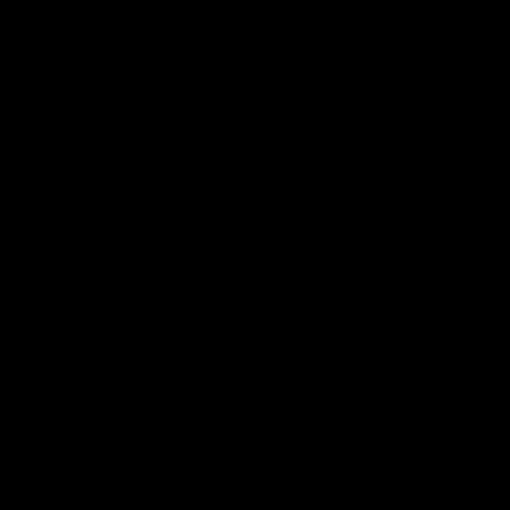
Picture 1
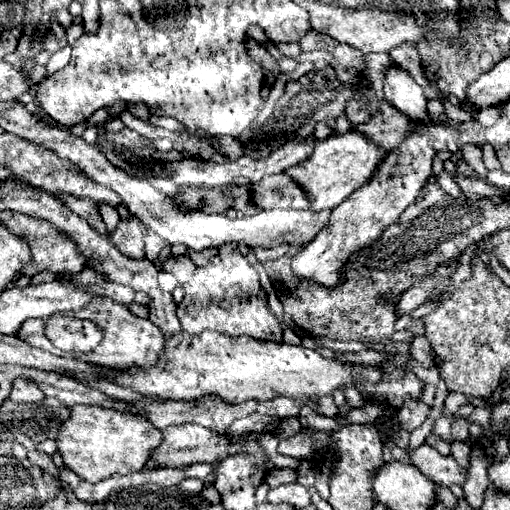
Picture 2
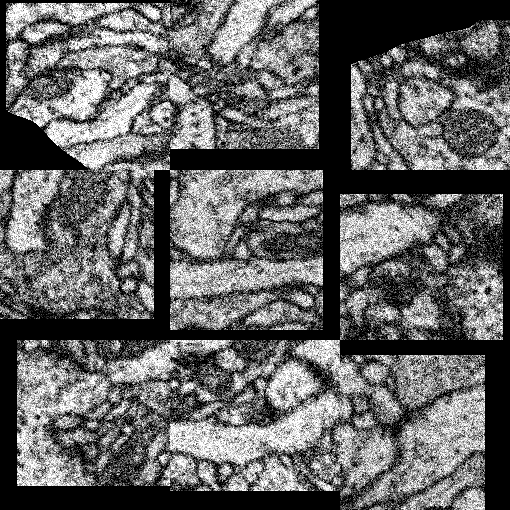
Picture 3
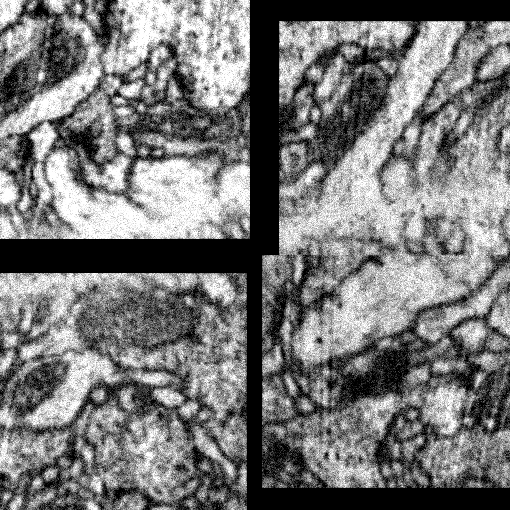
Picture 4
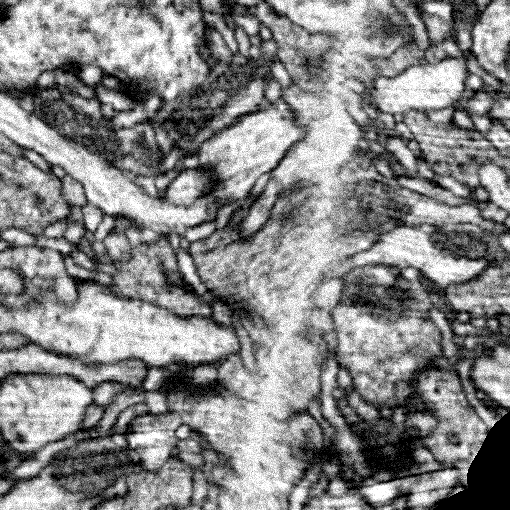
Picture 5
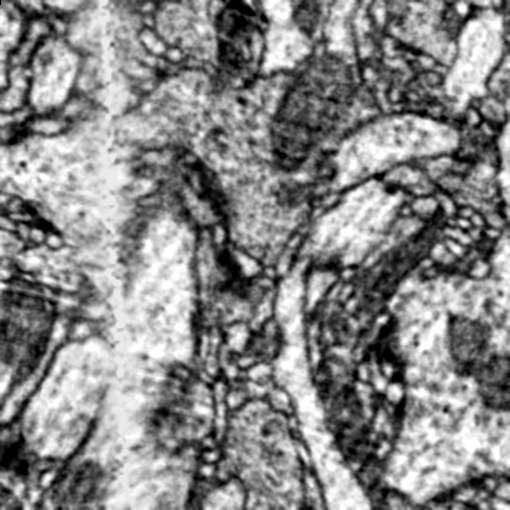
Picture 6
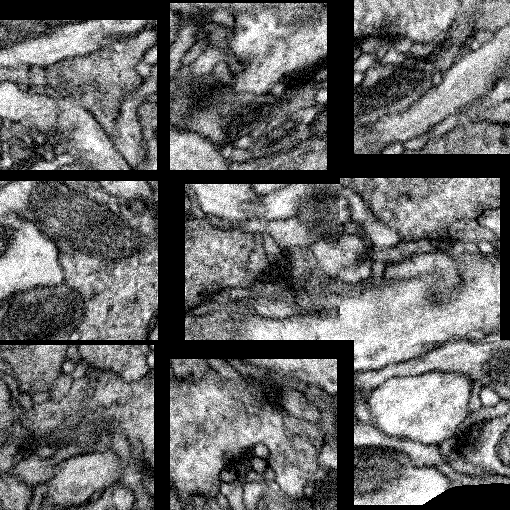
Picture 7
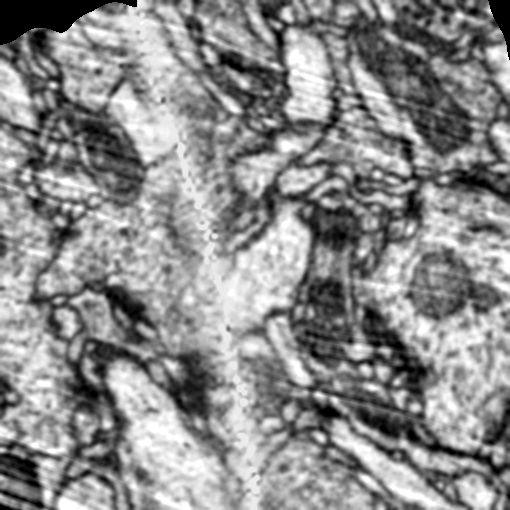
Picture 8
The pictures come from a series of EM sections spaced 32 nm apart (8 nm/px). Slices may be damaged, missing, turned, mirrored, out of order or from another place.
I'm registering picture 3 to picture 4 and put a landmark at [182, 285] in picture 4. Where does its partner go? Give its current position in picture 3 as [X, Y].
[45, 195]

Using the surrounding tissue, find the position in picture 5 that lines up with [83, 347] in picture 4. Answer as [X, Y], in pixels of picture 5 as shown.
[410, 223]

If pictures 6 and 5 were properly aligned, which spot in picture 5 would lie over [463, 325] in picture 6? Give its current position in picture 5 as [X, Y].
[154, 8]

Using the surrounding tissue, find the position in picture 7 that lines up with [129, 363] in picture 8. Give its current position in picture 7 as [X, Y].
[258, 328]

